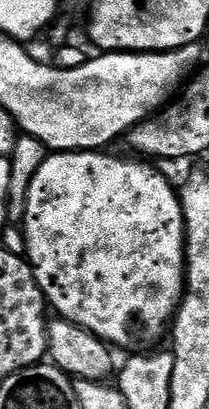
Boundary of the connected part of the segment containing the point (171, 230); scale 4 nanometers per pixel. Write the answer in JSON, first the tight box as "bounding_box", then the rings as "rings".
{"bounding_box":[25,151,185,350],"rings":[[[54,151],[39,166],[39,174],[31,178],[31,186],[27,194],[25,207],[25,256],[41,287],[41,295],[45,297],[48,307],[53,308],[62,320],[70,320],[80,328],[87,329],[106,344],[117,348],[133,348],[129,350],[149,350],[161,340],[161,335],[170,331],[173,317],[177,314],[177,305],[185,295],[185,219],[181,209],[181,197],[176,187],[169,185],[169,180],[161,172],[152,168],[152,163],[136,164],[133,160],[120,160],[117,156],[108,156],[108,151]]]}

